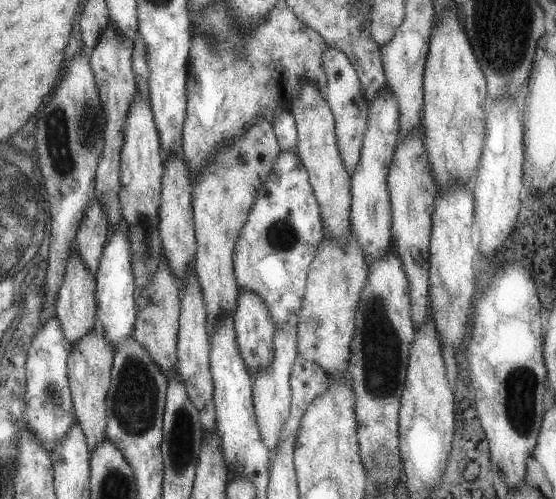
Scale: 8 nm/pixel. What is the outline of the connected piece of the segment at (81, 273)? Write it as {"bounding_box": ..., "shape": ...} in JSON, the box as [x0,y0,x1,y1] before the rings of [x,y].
{"bounding_box":[55,244,97,345],"shape":[[[72,244],[71,251],[67,256],[65,270],[62,276],[62,283],[55,295],[55,316],[59,321],[64,339],[71,345],[77,342],[83,335],[97,327],[95,319],[96,300],[95,294],[95,276],[93,276],[81,258],[75,251],[75,245]]]}

